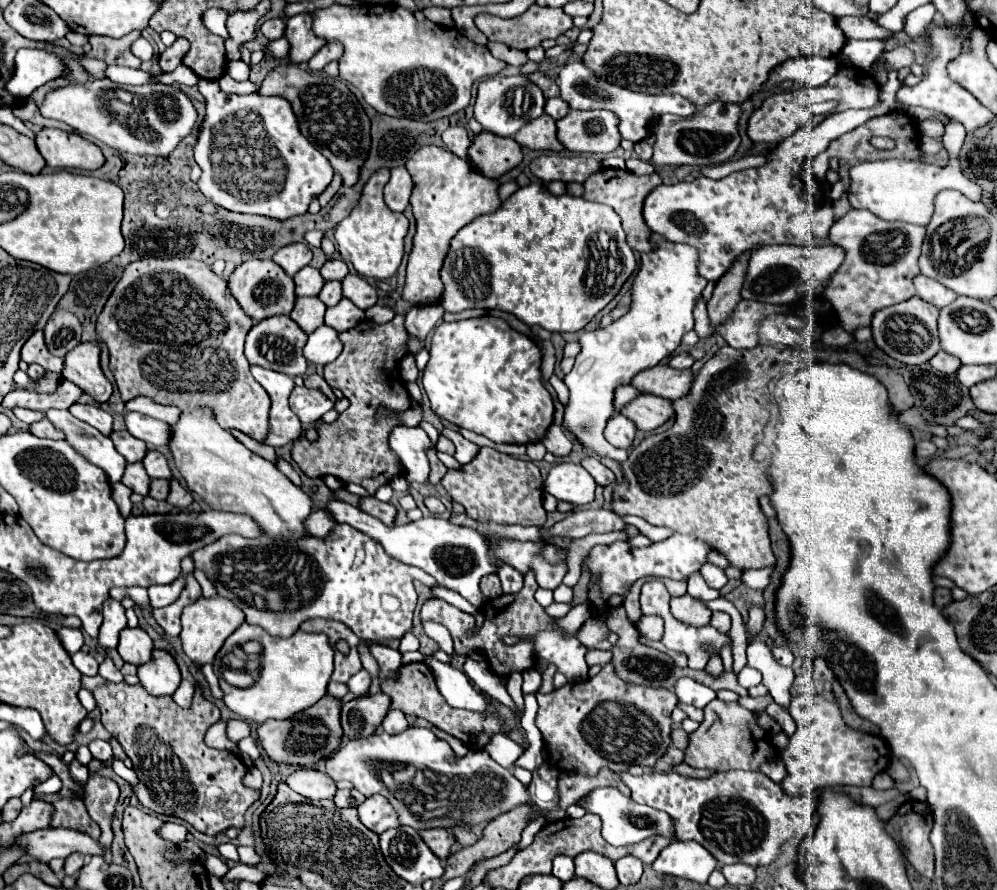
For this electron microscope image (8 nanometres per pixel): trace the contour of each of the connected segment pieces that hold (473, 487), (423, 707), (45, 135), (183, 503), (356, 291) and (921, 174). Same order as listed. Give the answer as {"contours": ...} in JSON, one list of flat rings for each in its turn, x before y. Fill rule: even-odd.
{"contours":[[[482,446,472,462,464,464,460,470,448,470,440,484,454,502,460,502,466,508,466,516,476,522,520,526,542,526,546,522,546,510,542,508,544,482,538,466,530,460,520,460]],[[424,662,404,664,398,670,398,676,396,678,390,678,390,680,384,680,382,682,382,692,390,698,390,708,398,708,404,714,416,714,420,718,426,718,436,728,440,728,440,730,444,730,444,732,460,738,468,748,480,748,480,746,484,746,490,740,490,734,492,732,498,732,498,730,506,732,502,728,502,722,496,716,496,712,494,712,492,706,488,706,488,710,484,714,452,708,444,700,444,696,440,694,440,690,436,688,434,674,432,674,432,670]],[[44,128,36,134,38,152,52,168,98,170,104,166,102,150,78,134,56,128]],[[170,480,170,494,168,494,166,502,176,508,188,508,192,504,192,496,176,480]],[[348,274,344,280,342,280,342,294,352,300,360,310,366,310,370,306,376,304,378,296,376,296,376,290,374,286,370,286,362,276,358,274]],[[876,160,860,162,850,170,850,188,848,200,852,208,866,208,884,220,900,220,918,226,926,226,932,216,932,200,940,190,960,190,972,200,980,200,980,186,966,178,956,162,940,168,928,162,910,162,910,160]]]}

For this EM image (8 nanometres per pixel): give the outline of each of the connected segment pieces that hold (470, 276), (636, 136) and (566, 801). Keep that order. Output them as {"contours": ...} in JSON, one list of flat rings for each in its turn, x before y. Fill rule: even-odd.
{"contours":[[[534,182,534,184,528,184,524,188,518,188,508,200,502,202,502,206,496,212,472,220,472,224,468,224,466,228,462,228,454,236,454,240,450,244,450,252,448,252,448,256,444,260,444,268,442,268,444,294,440,298,440,304,444,306,446,312,462,312,466,308,498,308,498,310,514,314,518,320,522,320,528,326,538,324,538,326,542,326,550,332,578,332,618,294,618,290,628,280,628,276,634,272,634,268,636,268,634,252,626,242,626,234,620,226,620,216,610,206,604,206,604,204,598,204,598,202,588,202,588,200,568,196,568,194,552,196,544,188,542,182]],[[572,62,566,64,560,70,560,78,558,78,558,86,560,86,560,98,568,102,570,108,576,110,598,110,598,108,606,108,610,112,614,112,620,120,618,130,622,134,622,138,632,140,632,142,640,142,646,136,648,130,648,120,652,114,676,114,676,116,690,116,696,106,692,106,690,100,678,96,678,94,666,94,666,96,654,96,654,94,640,94,640,92,628,92,626,88,620,88,616,84,608,84,606,80,600,80,596,76,592,76,592,72,588,72,588,68,584,68,584,64]],[[608,768,600,770,596,776,576,776,576,774,560,774,558,778,558,806,566,810,570,804,576,804,584,794,598,786,612,786,624,792,624,784,618,778,608,778]]]}

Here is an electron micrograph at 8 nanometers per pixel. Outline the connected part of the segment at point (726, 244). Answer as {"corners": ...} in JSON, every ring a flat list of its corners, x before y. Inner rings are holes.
{"corners":[[896,70,888,73,888,82,880,86,882,98,878,108,844,110,828,116,822,124,800,128,788,140,776,146,776,152,760,168,746,168,728,174,726,178,698,178,694,182,678,182,672,186,660,184,644,200,644,220,652,232,660,232,668,240,692,244,700,252,700,274,706,280,718,280,738,254,764,244,800,244,820,246,822,240,810,236,810,214,814,212,812,194,802,178,808,158,818,156,838,136,852,132,874,116,888,114,896,108,894,94,900,88]]}

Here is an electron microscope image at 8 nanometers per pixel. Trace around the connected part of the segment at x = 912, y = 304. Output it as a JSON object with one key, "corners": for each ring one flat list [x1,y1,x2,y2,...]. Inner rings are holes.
{"corners":[[914,296,910,300,904,300,896,306,892,306,892,308,882,308,880,312,876,312,872,316,872,324,870,324,874,342,890,358,894,358,902,364,912,364,912,366,924,364,940,350,938,328,936,328,938,314,940,314,940,308,936,308,934,304,924,302,918,296]]}

